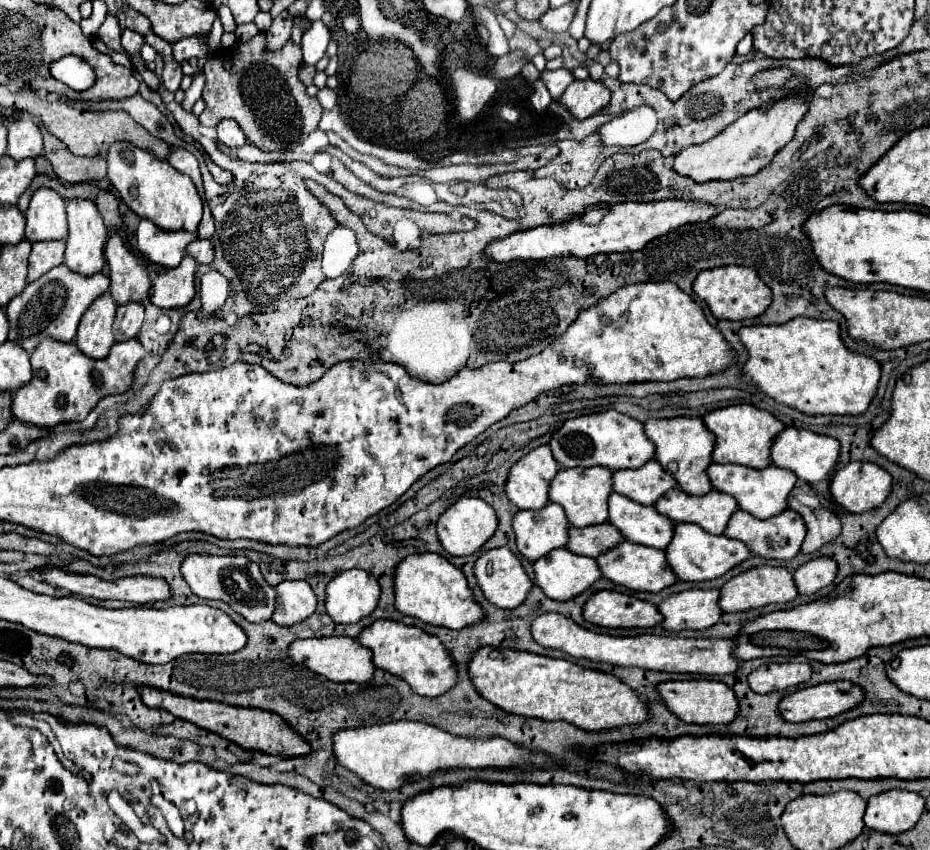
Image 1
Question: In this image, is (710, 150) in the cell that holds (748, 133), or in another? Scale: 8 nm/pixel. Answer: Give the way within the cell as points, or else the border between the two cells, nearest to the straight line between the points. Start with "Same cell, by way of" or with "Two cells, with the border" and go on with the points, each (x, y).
Same cell, by way of (729, 151)

